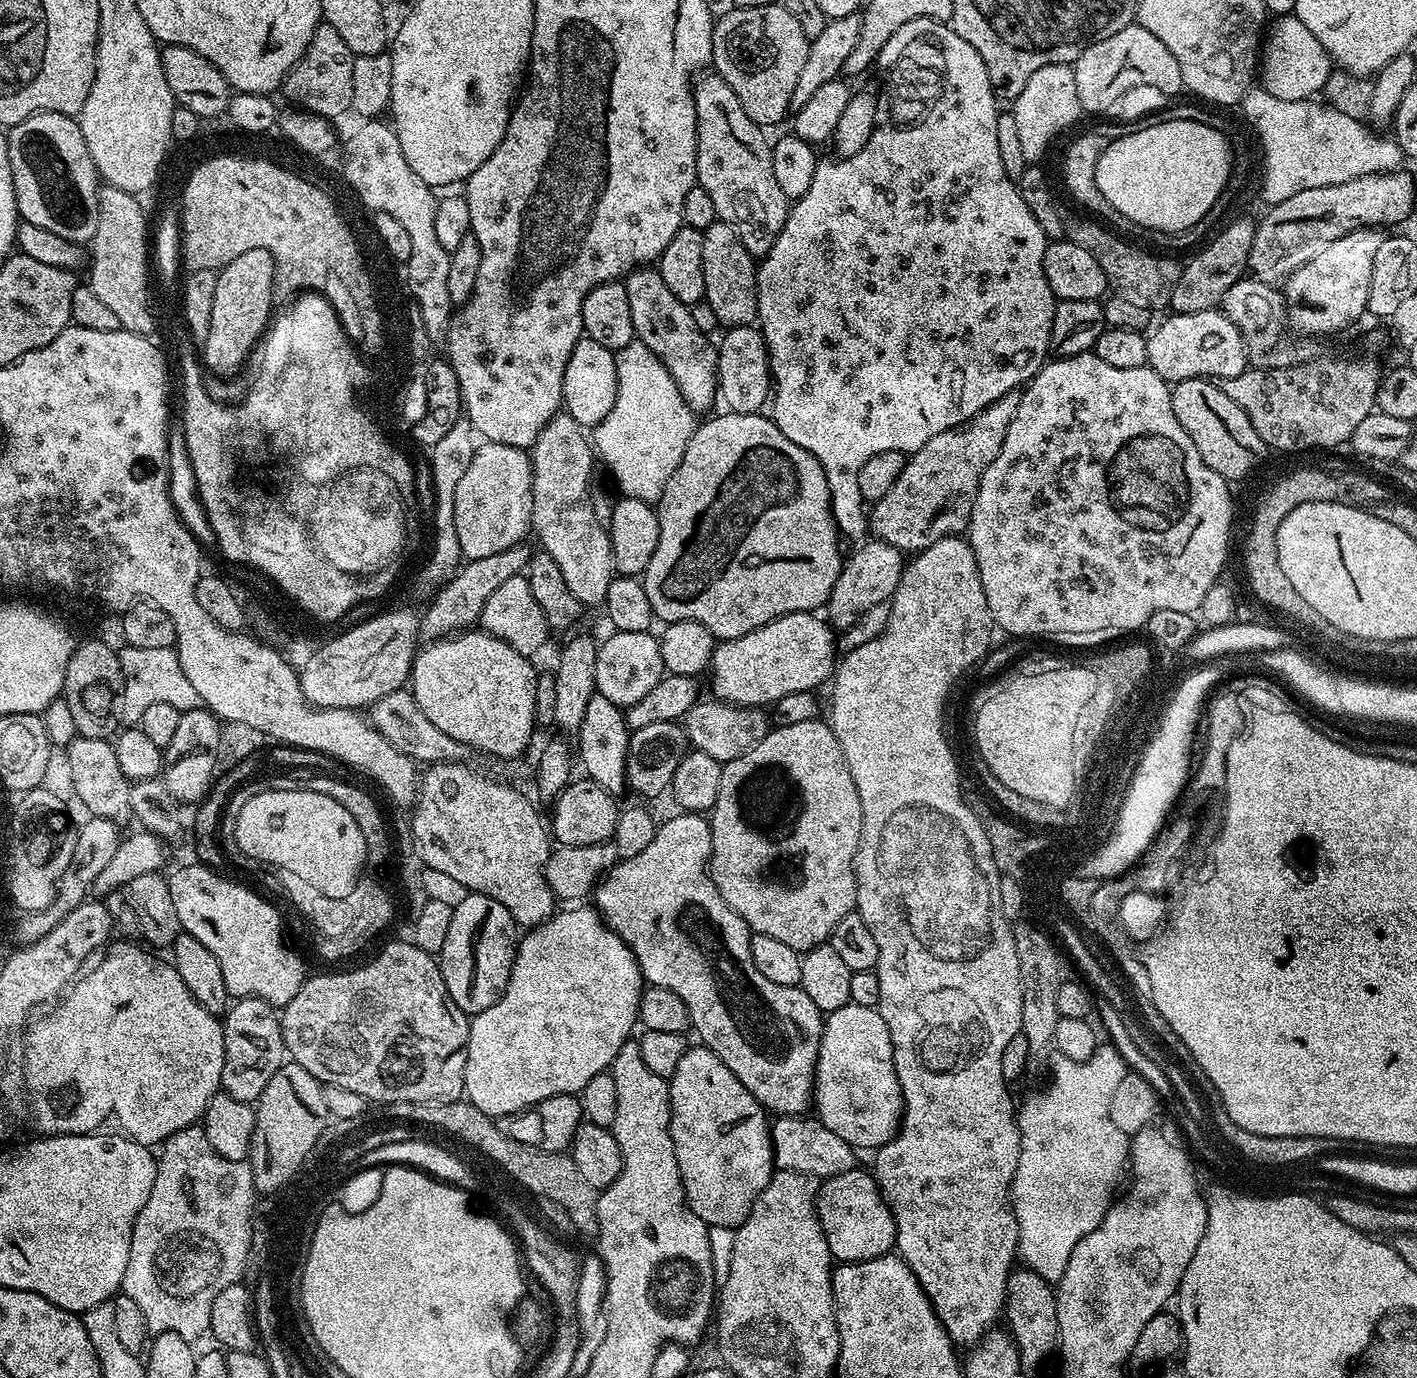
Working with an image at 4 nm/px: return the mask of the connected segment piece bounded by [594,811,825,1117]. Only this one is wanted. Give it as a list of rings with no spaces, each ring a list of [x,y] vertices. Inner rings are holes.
[[[681,811],[676,815],[680,816],[672,816],[665,824],[663,821],[657,827],[654,842],[650,842],[650,846],[646,846],[646,850],[642,850],[642,854],[637,854],[635,858],[620,860],[607,872],[594,889],[594,897],[596,896],[594,907],[603,916],[605,924],[609,928],[613,928],[624,939],[630,951],[635,954],[645,981],[654,988],[674,990],[674,994],[678,994],[678,998],[682,998],[682,1002],[686,1002],[686,1010],[690,1010],[692,1028],[694,1032],[700,1035],[699,1043],[710,1049],[714,1054],[718,1054],[718,1058],[722,1058],[722,1062],[726,1062],[726,1066],[730,1066],[734,1078],[738,1078],[738,1082],[742,1082],[742,1086],[746,1086],[746,1090],[750,1090],[750,1094],[754,1094],[754,1098],[758,1098],[760,1105],[777,1117],[803,1117],[814,1104],[816,1063],[818,1062],[818,1050],[820,1049],[820,1036],[824,1033],[825,1017],[818,1010],[818,1006],[814,1006],[814,1002],[810,1002],[810,998],[806,998],[806,994],[798,986],[791,988],[790,986],[778,986],[774,982],[769,982],[758,971],[758,966],[754,966],[754,957],[750,954],[750,942],[753,933],[750,931],[748,923],[734,910],[730,910],[730,906],[724,901],[722,894],[718,894],[710,875],[710,861],[712,858],[711,823],[703,815],[694,812]]]

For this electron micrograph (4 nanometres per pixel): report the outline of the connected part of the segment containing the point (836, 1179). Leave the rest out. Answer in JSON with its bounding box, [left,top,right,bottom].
[816,1168,896,1262]

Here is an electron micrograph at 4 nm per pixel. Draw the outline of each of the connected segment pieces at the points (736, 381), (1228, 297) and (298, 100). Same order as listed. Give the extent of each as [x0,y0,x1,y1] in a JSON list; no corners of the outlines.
[[716,327,773,414],[1222,278,1314,368],[282,23,356,118]]

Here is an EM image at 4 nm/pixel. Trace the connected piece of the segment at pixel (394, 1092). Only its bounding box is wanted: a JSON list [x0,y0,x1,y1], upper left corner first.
[279,942,469,1106]

